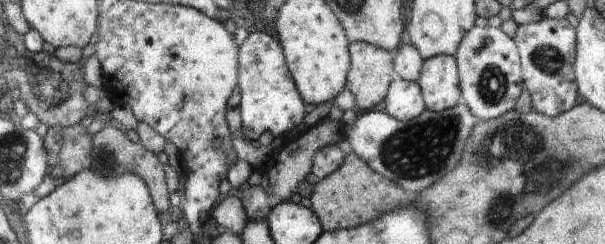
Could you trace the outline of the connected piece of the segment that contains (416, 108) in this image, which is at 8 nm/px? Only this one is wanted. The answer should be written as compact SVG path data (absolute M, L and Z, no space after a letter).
M395 78L386 98L385 112L400 121L409 121L426 110L424 93L416 82Z

